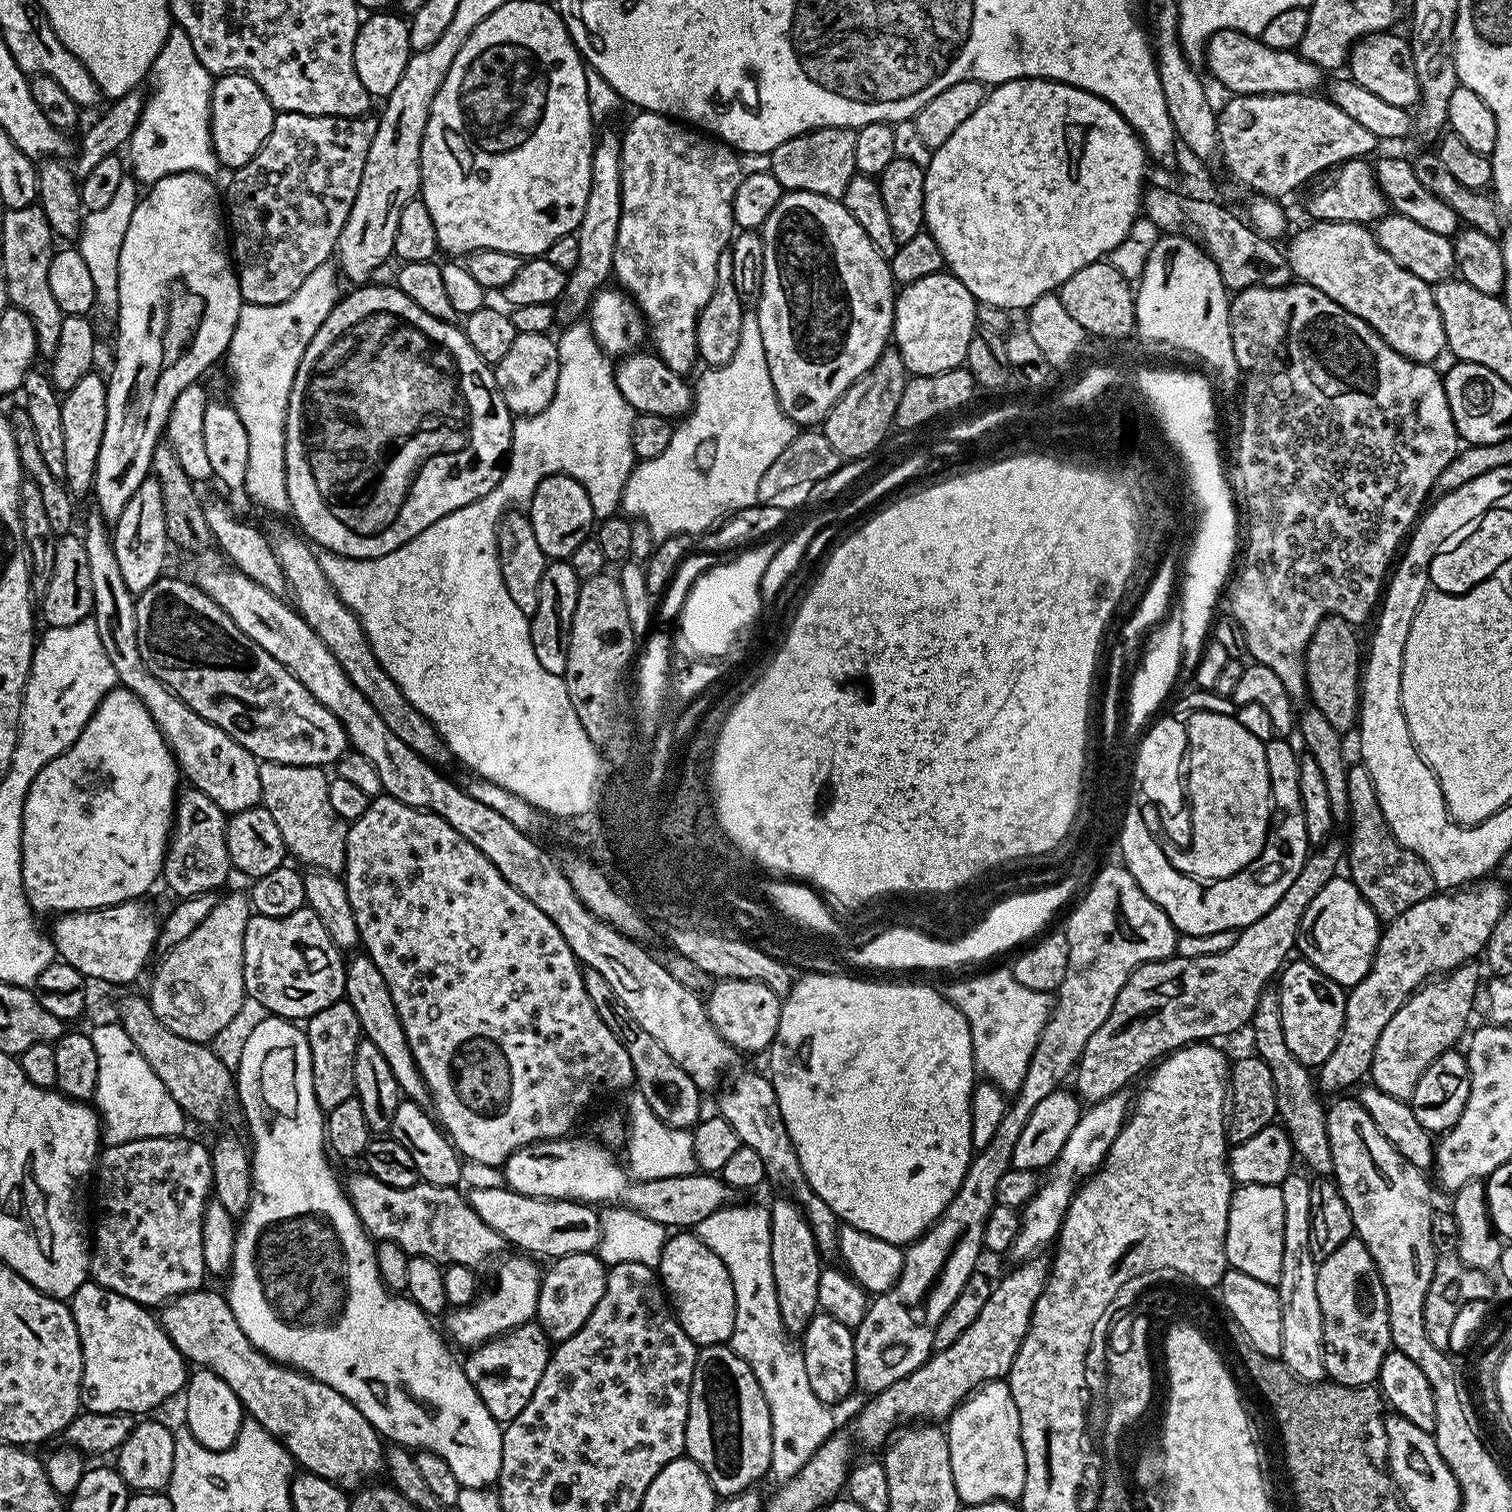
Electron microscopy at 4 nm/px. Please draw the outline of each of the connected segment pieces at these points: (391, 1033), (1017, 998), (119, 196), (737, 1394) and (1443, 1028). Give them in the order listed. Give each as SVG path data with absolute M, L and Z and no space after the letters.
M366 954L356 955L360 956L354 957L353 960L349 959L346 964L344 995L348 1004L354 1006L354 1014L358 1014L358 1022L360 1023L363 1039L374 1042L374 1046L378 1046L378 1050L382 1050L382 1055L386 1057L386 1063L390 1065L390 1070L394 1070L394 1078L398 1082L401 1093L416 1104L427 1105L430 1100L428 1087L418 1070L414 1054L410 1050L410 1042L406 1038L406 1030L396 1013L394 998L390 998L390 986L386 986L386 978L382 978L382 970L378 970L378 966L374 966L374 962Z
M1000 968L997 972L984 972L981 976L972 976L969 980L960 980L957 984L943 985L942 991L949 1002L958 1010L962 1010L962 1018L970 1026L972 1035L972 1059L974 1067L987 1083L993 1084L1005 1094L1015 1094L1026 1078L1030 1060L1038 1046L1038 1038L1052 1017L1053 997L1047 992L1029 990L1022 986L1018 978L1007 968Z
M125 174L114 198L102 210L84 212L80 222L78 247L86 266L90 269L90 279L94 281L96 295L95 315L108 322L115 321L118 314L118 254L122 254L122 242L126 239L126 229L130 227L130 217L134 215L138 191L137 181Z
M710 1344L701 1347L696 1353L696 1365L688 1399L686 1418L686 1438L684 1450L687 1459L693 1460L712 1483L713 1490L721 1497L736 1496L747 1492L770 1472L770 1450L772 1449L772 1423L762 1386L750 1370L750 1366L731 1347Z
M1476 962L1459 964L1451 972L1422 985L1404 1003L1402 1010L1386 1022L1386 1030L1382 1030L1378 1046L1374 1046L1370 1080L1375 1088L1390 1094L1390 1098L1411 1101L1414 1086L1418 1086L1418 1078L1426 1074L1430 1062L1459 1045L1456 1043L1476 1004L1476 987L1480 984L1478 965Z

